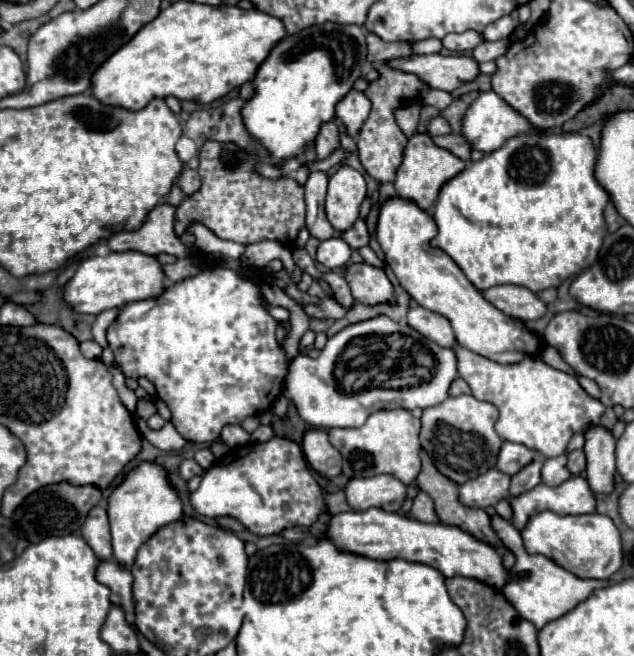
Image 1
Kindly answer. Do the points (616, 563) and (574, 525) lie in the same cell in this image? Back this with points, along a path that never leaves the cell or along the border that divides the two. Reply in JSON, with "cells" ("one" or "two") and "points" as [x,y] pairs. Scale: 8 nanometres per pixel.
{"cells":"one","points":[[610,542],[583,534]]}

